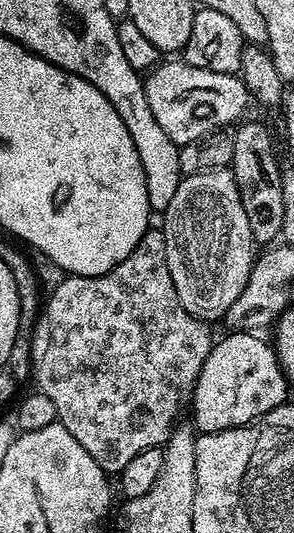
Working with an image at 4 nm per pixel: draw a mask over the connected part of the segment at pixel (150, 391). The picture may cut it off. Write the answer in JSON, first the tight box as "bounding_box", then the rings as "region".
{"bounding_box":[31,227,213,475],"region":[[[151,227],[137,247],[117,267],[113,267],[105,275],[96,277],[77,277],[67,275],[64,281],[47,298],[47,306],[35,325],[35,334],[31,337],[31,361],[35,364],[35,381],[38,392],[43,393],[49,399],[53,399],[53,407],[57,407],[58,424],[63,425],[89,451],[89,455],[103,468],[108,475],[118,475],[128,466],[141,451],[158,449],[166,446],[171,438],[171,430],[180,420],[179,408],[183,400],[190,398],[195,391],[195,384],[201,375],[201,367],[209,355],[213,344],[213,336],[204,322],[198,321],[185,307],[181,307],[181,299],[177,299],[177,287],[173,287],[173,275],[169,275],[169,259],[165,259],[165,235],[162,228]]]}

